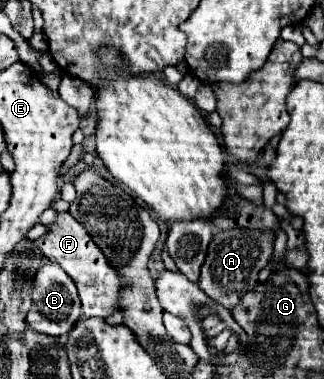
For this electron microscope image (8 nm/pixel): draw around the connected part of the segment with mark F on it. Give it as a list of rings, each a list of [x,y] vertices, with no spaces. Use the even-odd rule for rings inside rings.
[[[67,211],[59,213],[57,219],[49,225],[47,233],[43,237],[39,237],[35,241],[35,245],[39,247],[39,251],[43,251],[43,257],[47,257],[49,261],[61,265],[65,269],[65,273],[75,281],[85,317],[105,319],[105,317],[109,317],[111,313],[117,311],[117,299],[119,299],[119,291],[121,291],[121,277],[107,263],[101,249],[95,243],[91,243],[89,233],[85,231],[85,227],[77,219],[73,219]]]

